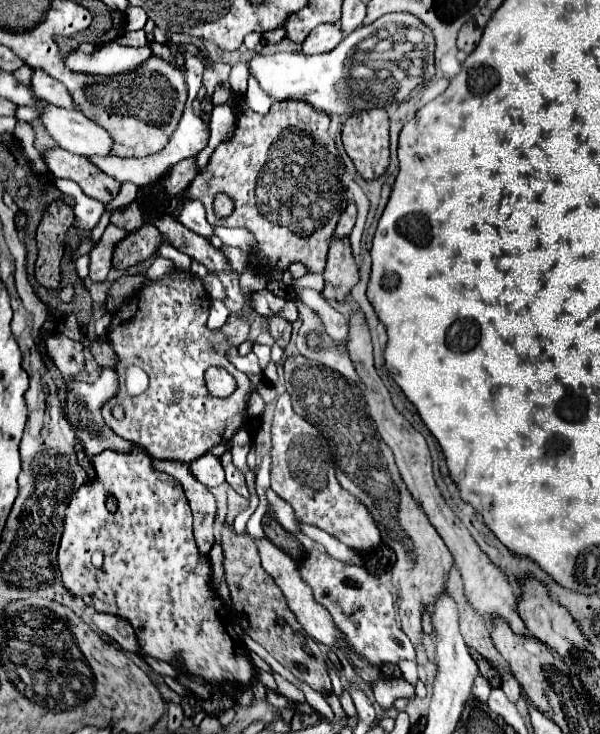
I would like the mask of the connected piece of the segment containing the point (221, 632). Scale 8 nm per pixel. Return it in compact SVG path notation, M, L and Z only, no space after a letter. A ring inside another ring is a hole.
M133 447L129 453L99 453L97 457L91 457L91 465L95 471L93 481L89 479L73 493L65 511L63 535L57 551L57 567L63 587L75 597L81 597L87 607L127 619L135 629L137 643L145 655L167 661L173 667L187 667L189 675L203 677L203 681L211 685L251 685L255 667L247 657L247 649L233 631L231 613L209 587L211 563L207 555L199 553L193 541L189 503L181 483L153 469L151 457L141 447ZM107 497L115 497L119 501L119 509L115 513L105 509ZM97 549L105 555L105 563L99 569L91 563L91 555ZM175 647L183 647L183 663L175 659Z

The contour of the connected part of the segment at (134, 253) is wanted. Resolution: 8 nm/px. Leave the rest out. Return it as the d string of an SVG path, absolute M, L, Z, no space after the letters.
M145 223L141 229L129 233L123 241L115 245L113 267L127 269L141 261L147 261L151 255L155 255L161 241L163 239L157 233L157 227L153 223Z

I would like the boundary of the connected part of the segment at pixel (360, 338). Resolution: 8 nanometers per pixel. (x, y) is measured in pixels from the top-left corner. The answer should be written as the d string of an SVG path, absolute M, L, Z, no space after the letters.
M355 311L349 315L349 337L347 337L347 351L349 357L357 369L359 381L363 385L363 395L367 401L367 409L369 415L373 417L377 431L381 435L381 439L391 447L399 473L407 485L407 489L413 493L413 499L421 505L421 509L425 509L425 515L429 517L429 523L437 529L439 537L445 541L445 545L449 547L453 559L455 559L455 567L461 573L463 579L463 591L465 591L465 599L467 603L477 611L477 615L481 615L485 619L485 625L493 625L493 619L501 617L503 621L509 623L509 627L513 629L513 633L527 633L525 623L521 621L519 613L517 613L517 597L507 581L507 577L503 575L501 569L497 569L493 563L489 563L489 559L481 553L481 549L477 547L477 543L473 541L473 537L469 535L469 531L463 527L463 523L455 517L455 513L447 507L445 499L441 497L435 479L433 479L433 467L431 467L431 455L427 449L427 443L423 439L421 433L417 433L405 419L401 413L395 411L389 391L385 389L383 381L379 379L379 375L375 373L373 367L373 347L371 347L371 335L369 335L369 327L365 321L365 315L361 311Z

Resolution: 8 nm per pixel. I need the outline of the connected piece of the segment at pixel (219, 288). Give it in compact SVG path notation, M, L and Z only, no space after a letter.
M207 275L203 279L203 285L207 289L207 293L211 295L211 299L225 299L225 289L223 285L219 283L219 279L215 279L215 275Z

